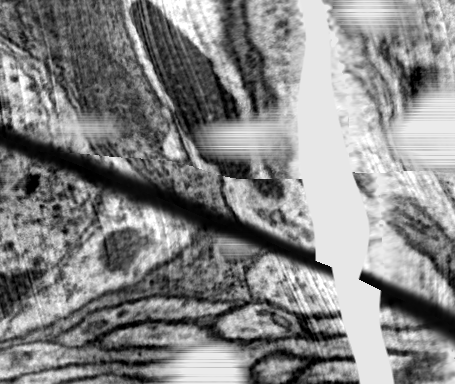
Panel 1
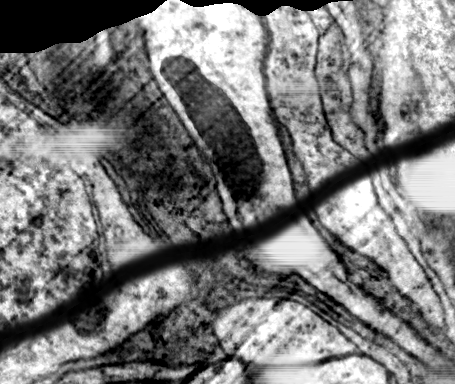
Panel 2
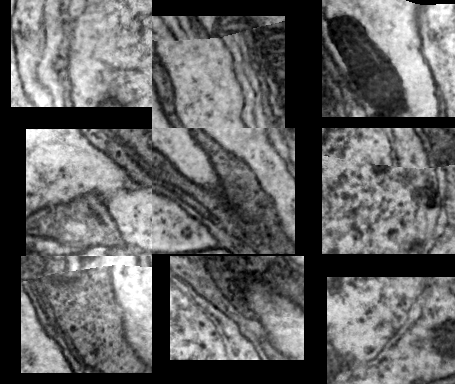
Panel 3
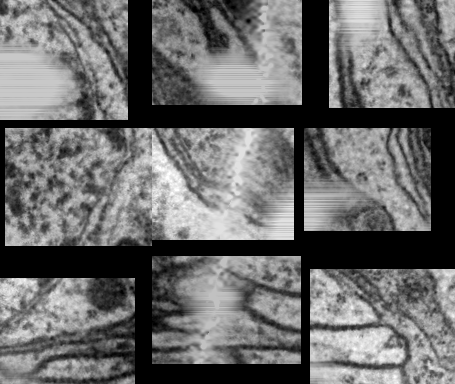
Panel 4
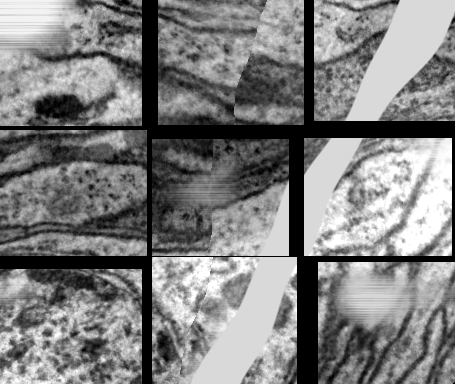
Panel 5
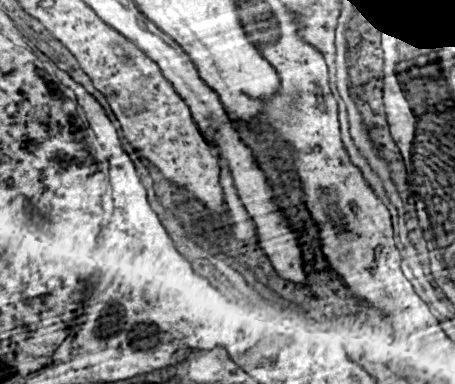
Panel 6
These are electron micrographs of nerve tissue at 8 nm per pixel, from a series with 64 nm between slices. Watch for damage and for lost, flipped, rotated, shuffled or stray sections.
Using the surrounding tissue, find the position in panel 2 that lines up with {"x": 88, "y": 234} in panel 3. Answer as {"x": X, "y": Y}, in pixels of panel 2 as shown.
{"x": 191, "y": 356}

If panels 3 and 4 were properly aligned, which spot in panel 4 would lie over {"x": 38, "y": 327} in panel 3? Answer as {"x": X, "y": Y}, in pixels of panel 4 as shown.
{"x": 159, "y": 143}

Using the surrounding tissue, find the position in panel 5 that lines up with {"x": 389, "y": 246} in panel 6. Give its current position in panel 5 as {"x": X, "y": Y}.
{"x": 332, "y": 10}

